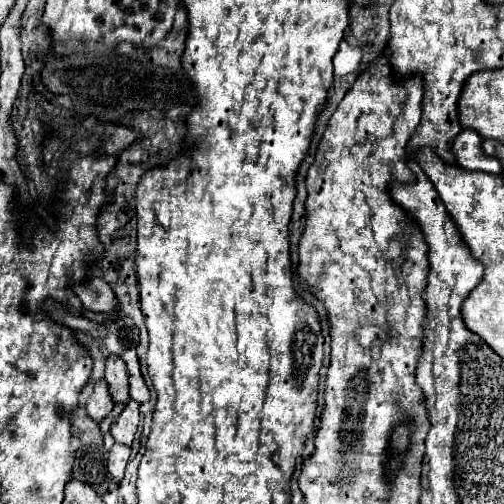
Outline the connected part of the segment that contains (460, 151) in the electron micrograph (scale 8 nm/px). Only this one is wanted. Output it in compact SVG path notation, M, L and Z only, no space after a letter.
M462 129L458 133L458 137L454 139L454 145L452 145L452 153L456 157L456 165L460 165L462 169L486 171L486 173L494 173L494 175L502 173L500 161L484 155L482 137L472 129Z

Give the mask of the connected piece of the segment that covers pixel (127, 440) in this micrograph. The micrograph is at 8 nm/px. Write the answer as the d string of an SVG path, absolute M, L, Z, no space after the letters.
M136 401L124 403L124 411L112 421L110 433L116 439L116 443L132 445L136 429L138 429L138 419L140 419L138 407L140 407L140 403L136 403Z

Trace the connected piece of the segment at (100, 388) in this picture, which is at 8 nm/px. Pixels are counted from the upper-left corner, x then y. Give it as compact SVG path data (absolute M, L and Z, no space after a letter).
M100 379L94 383L94 393L90 395L90 399L86 403L86 411L96 423L100 423L112 409L114 409L114 401L110 397L108 383L104 379Z

